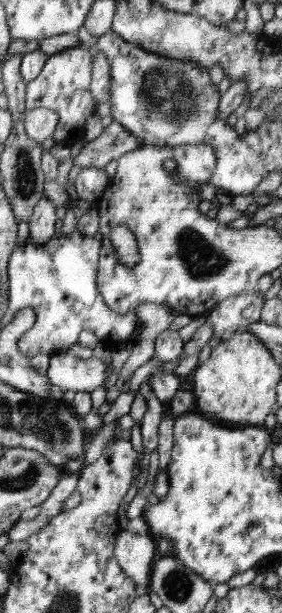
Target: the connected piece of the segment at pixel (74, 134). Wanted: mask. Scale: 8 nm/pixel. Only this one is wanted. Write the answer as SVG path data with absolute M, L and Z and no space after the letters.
M82 43L48 56L42 71L34 81L27 83L25 103L28 110L48 108L56 111L60 121L53 138L56 142L73 144L84 138L86 120L95 114L96 104L91 93L91 73L93 52L90 46Z

